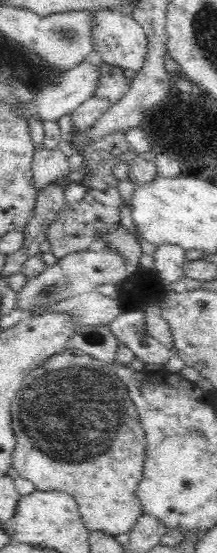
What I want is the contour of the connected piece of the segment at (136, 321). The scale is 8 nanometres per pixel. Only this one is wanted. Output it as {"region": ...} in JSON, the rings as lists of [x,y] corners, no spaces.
{"region":[[[145,308],[125,311],[110,325],[114,336],[134,352],[136,358],[149,364],[167,364],[174,355],[165,345],[146,332]]]}

